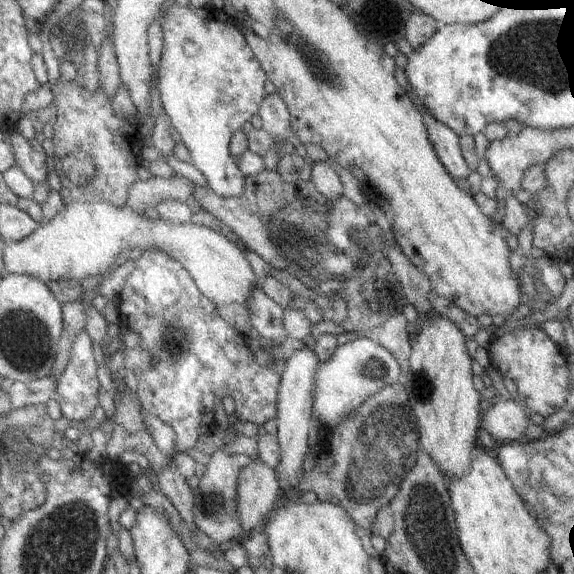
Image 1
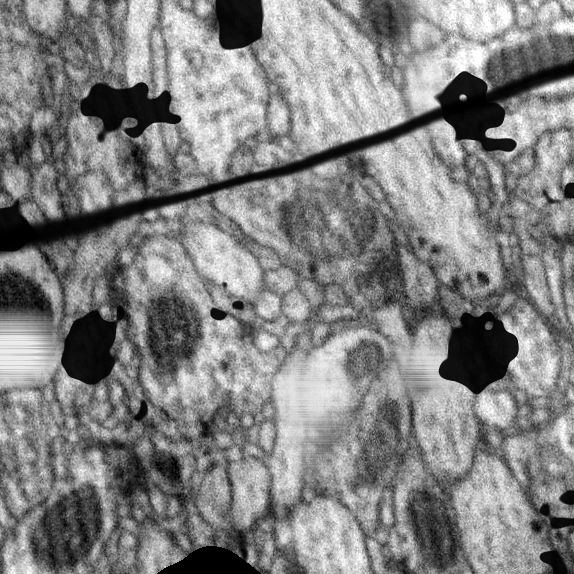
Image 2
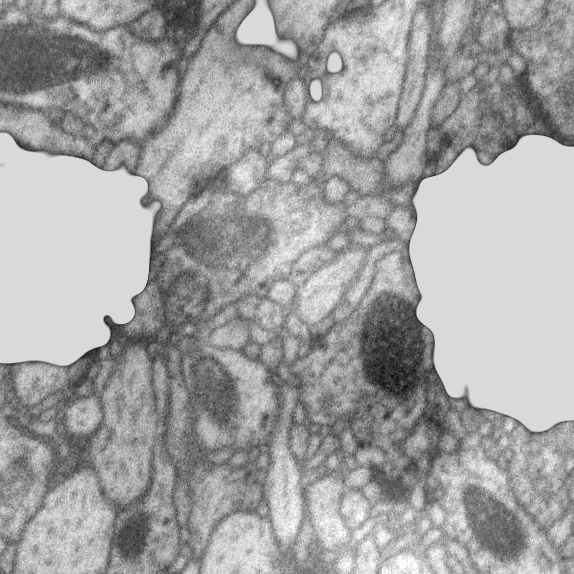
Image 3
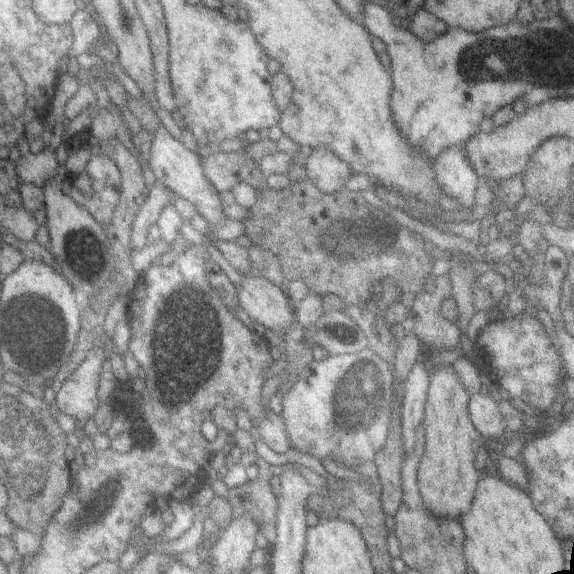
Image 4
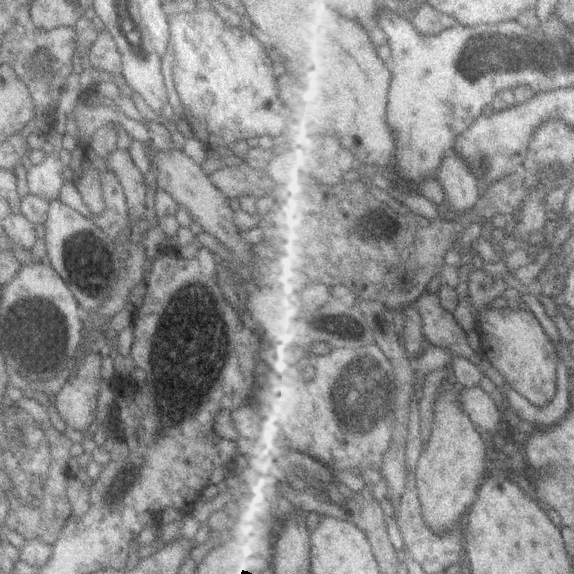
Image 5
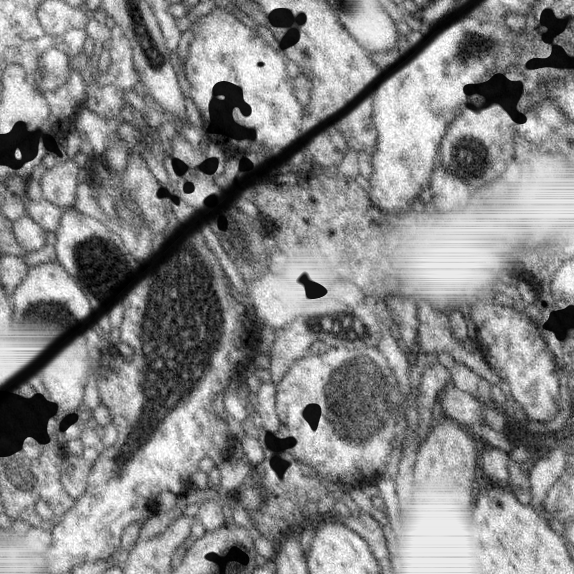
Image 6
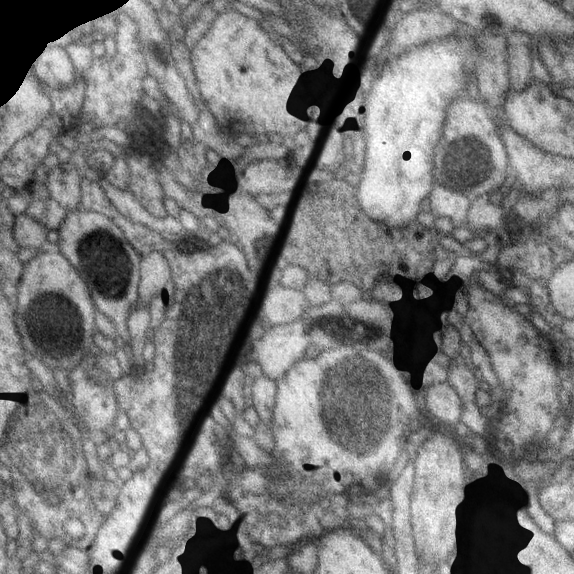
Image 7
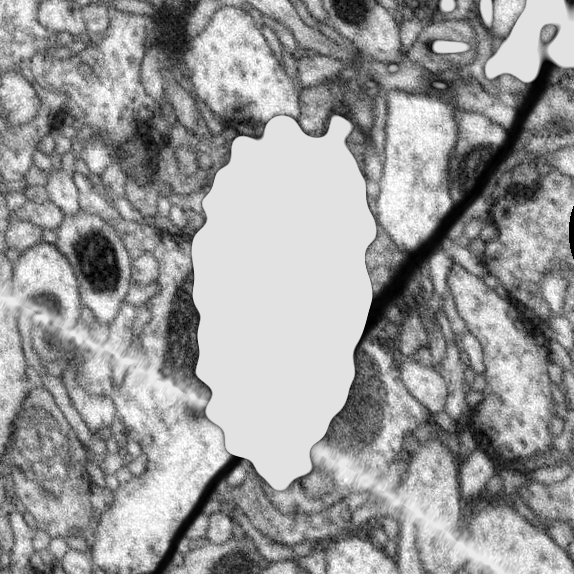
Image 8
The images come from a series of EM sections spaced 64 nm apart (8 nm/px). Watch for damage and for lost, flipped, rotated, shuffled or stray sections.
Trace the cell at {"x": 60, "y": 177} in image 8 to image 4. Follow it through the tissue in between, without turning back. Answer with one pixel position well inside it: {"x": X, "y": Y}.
{"x": 38, "y": 169}

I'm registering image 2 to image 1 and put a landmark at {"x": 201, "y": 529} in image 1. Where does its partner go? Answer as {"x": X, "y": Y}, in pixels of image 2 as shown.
{"x": 199, "y": 521}

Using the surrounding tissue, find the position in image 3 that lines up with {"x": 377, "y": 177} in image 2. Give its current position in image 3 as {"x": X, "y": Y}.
{"x": 190, "y": 197}

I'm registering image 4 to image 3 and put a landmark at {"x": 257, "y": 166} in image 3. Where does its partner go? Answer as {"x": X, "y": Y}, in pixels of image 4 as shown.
{"x": 316, "y": 166}

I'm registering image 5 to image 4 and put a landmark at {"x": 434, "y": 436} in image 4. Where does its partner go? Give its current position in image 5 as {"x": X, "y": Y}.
{"x": 435, "y": 429}

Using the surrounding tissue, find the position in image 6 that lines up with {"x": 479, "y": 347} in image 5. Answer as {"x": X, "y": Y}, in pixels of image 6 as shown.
{"x": 474, "y": 349}

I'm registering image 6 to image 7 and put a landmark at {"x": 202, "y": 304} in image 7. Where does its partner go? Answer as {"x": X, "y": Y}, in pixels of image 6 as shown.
{"x": 170, "y": 278}

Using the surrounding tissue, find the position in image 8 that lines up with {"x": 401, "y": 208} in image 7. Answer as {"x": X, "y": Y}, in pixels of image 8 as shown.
{"x": 423, "y": 222}

